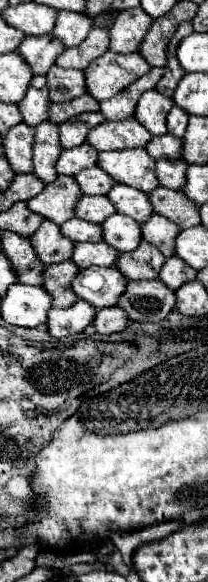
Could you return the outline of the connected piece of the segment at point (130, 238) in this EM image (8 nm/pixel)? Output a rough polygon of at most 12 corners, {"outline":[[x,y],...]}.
{"outline":[[124,214],[102,222],[104,240],[118,252],[142,242],[140,224]]}

